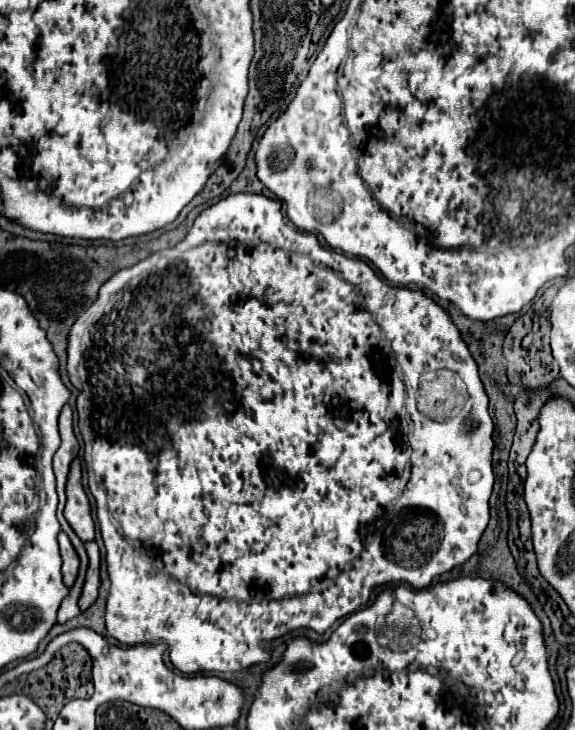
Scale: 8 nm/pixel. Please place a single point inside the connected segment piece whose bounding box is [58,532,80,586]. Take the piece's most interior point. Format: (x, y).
(71, 562)

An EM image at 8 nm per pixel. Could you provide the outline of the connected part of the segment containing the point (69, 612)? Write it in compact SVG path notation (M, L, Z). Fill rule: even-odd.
M76 584L76 586L72 588L72 594L62 602L62 606L60 606L60 610L58 610L58 622L60 622L60 624L64 624L64 622L68 622L68 620L72 620L74 616L80 614L80 608L78 608L78 598L80 598L80 594L82 594L82 586Z

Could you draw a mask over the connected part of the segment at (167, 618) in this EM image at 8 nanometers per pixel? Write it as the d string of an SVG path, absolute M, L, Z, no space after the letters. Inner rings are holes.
M230 194L206 208L180 244L116 272L100 288L98 300L72 326L68 340L68 376L72 382L80 380L78 372L82 378L82 390L78 390L76 398L78 424L84 443L92 444L92 468L96 472L95 478L93 471L88 471L88 488L98 504L98 520L112 580L106 606L108 634L130 646L164 642L170 652L170 662L184 674L234 672L250 664L266 662L268 646L278 636L298 628L312 628L322 634L338 618L366 604L374 588L396 582L426 588L436 576L464 564L476 552L478 540L488 526L488 500L494 486L494 424L488 414L488 396L480 382L478 366L460 338L458 328L446 310L422 290L394 288L378 278L366 262L322 248L316 234L302 232L284 218L282 202L276 198L264 194ZM188 286L196 290L196 296L188 296ZM110 515L120 524L120 530L114 530Z

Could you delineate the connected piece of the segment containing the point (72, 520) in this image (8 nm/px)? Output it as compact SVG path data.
M80 460L72 462L70 468L70 476L68 476L68 484L66 484L66 508L64 508L64 516L68 520L68 524L74 528L74 532L80 536L82 542L90 542L96 536L96 526L92 520L92 508L90 508L90 500L84 492L82 486L82 466Z

